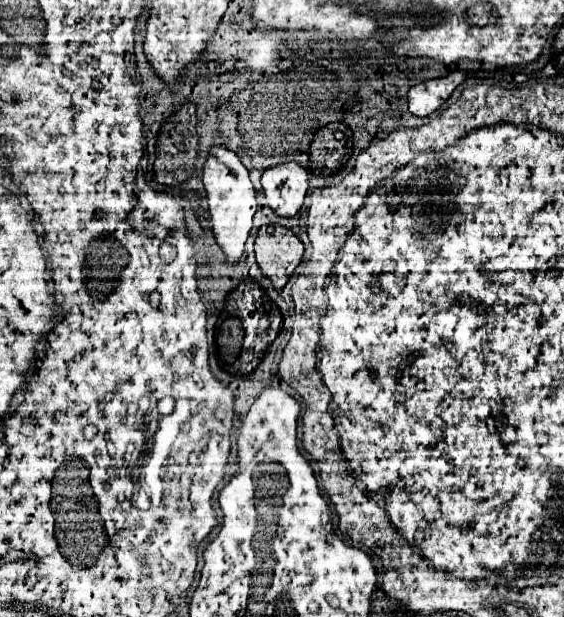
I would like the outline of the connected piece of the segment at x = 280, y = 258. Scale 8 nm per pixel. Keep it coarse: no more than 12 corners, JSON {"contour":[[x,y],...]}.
{"contour":[[290,228],[258,230],[258,266],[280,292],[302,262]]}

